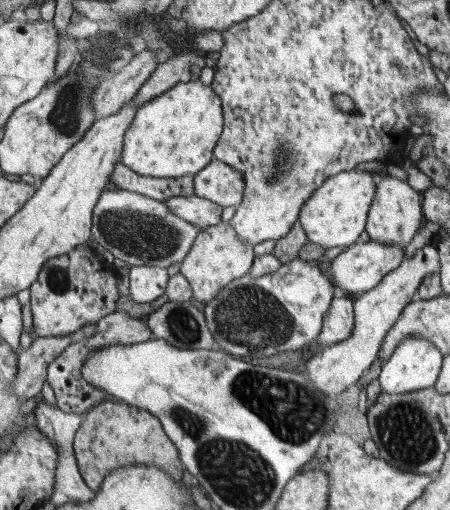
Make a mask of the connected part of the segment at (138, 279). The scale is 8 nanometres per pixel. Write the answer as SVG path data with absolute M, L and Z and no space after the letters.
M152 265L130 266L129 281L132 301L148 303L162 297L167 290L167 281L171 279L167 268Z

